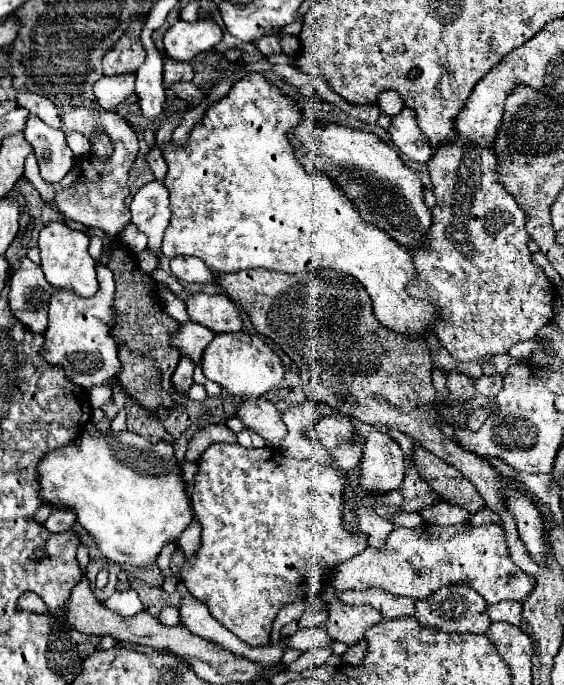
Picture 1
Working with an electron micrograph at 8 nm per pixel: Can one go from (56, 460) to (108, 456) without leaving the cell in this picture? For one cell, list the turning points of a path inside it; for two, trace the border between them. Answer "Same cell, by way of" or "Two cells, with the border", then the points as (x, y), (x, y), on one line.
Same cell, by way of (82, 463)

